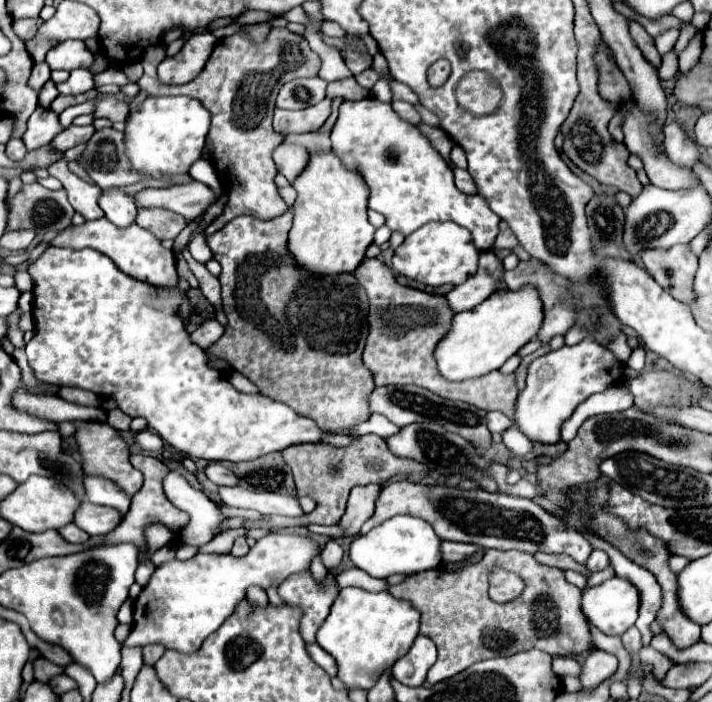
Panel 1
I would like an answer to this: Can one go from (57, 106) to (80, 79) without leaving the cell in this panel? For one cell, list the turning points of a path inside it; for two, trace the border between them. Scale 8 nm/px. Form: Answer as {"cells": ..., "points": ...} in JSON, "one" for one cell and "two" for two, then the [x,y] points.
{"cells":"two","points":[[60,95],[77,95],[82,94],[83,92],[87,92],[87,90],[91,90],[91,88],[96,88]]}

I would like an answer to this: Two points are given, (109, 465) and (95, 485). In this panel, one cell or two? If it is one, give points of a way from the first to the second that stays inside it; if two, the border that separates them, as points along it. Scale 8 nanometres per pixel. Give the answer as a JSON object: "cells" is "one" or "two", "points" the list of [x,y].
{"cells":"two","points":[[84,473],[97,476],[104,476],[105,478],[108,478],[109,480],[115,482],[115,484],[118,484],[129,496],[132,497]]}

